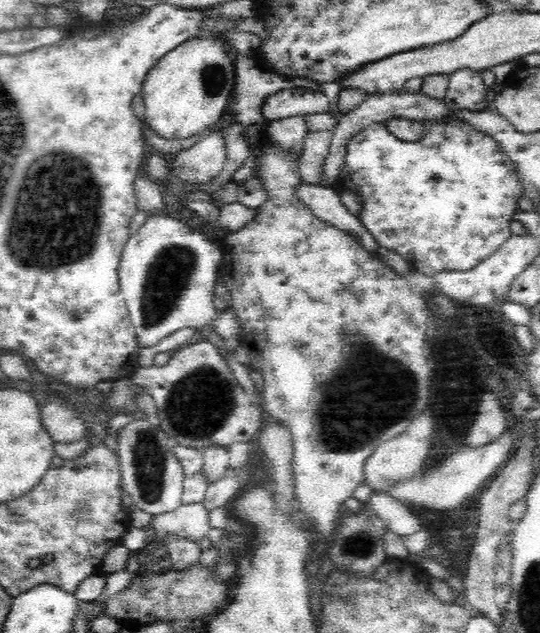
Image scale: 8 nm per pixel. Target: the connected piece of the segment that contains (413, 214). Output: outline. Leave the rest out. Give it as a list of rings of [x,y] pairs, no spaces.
[[[458,119],[423,124],[424,137],[413,143],[397,139],[385,123],[373,123],[353,135],[347,143],[345,163],[335,189],[337,193],[357,192],[363,202],[357,217],[379,245],[397,252],[417,273],[432,278],[441,271],[469,271],[493,255],[512,236],[510,223],[519,209],[517,199],[524,187],[514,163],[490,135]]]

